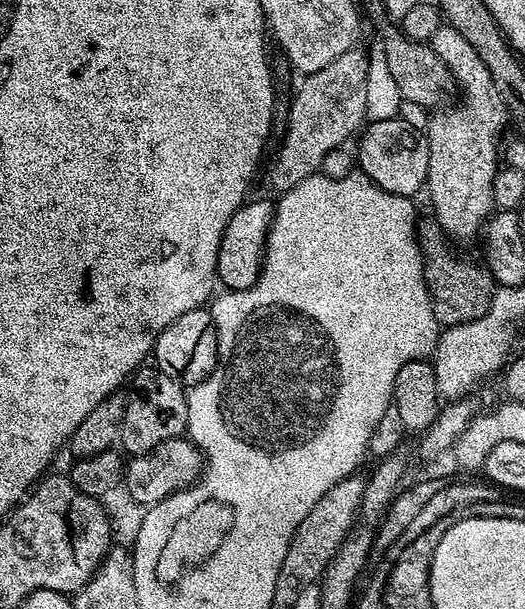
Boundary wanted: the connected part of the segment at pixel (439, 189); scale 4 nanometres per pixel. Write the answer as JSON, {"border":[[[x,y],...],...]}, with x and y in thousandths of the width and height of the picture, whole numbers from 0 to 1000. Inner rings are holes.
{"border":[[[834,57],[821,72],[829,90],[857,113],[886,167],[872,179],[840,176],[823,189],[813,210],[817,273],[813,319],[825,335],[823,355],[844,373],[850,389],[893,396],[914,384],[924,365],[939,355],[939,302],[950,282],[950,253],[958,245],[954,217],[962,212],[966,172],[956,148],[939,135],[928,103],[912,97],[912,84],[869,57]]]}

